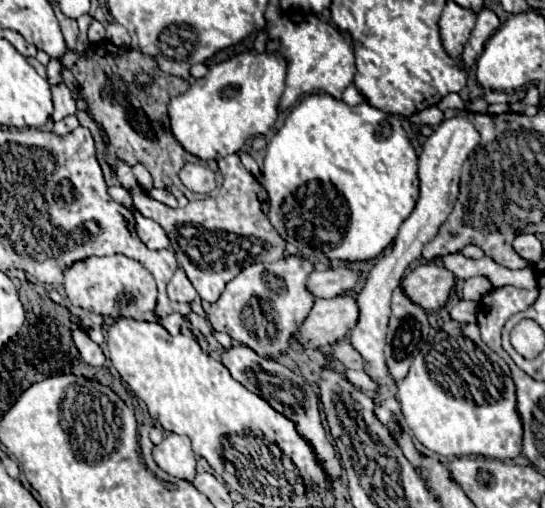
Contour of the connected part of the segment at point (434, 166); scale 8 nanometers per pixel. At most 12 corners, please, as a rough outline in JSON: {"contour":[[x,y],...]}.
{"contour":[[444,120],[418,158],[420,198],[354,298],[350,344],[378,384],[374,414],[422,480],[384,360],[390,296],[458,196],[480,134]]}

